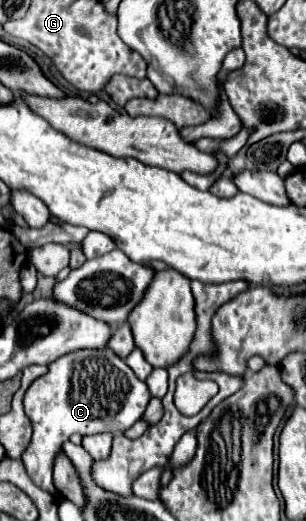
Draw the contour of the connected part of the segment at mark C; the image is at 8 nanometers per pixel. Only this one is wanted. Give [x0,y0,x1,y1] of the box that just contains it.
[21,348,150,494]

